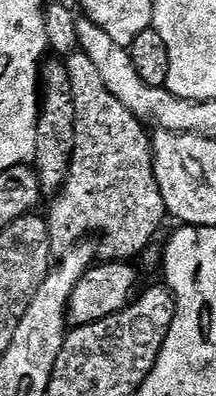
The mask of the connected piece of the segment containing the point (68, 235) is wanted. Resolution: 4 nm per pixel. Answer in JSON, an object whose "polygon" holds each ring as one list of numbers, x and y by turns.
{"polygon":[[77,50,67,57,66,63,74,89,74,162,64,188,51,201,52,209,46,212,52,251,56,254,69,252,77,244,92,238,95,232,100,232,98,252,105,261,135,261,135,256,147,250,160,223,166,220,162,190,154,172,149,129,138,117,130,114,130,110,126,110,110,90,106,90,106,82,102,82,98,66,90,62,86,53]]}

